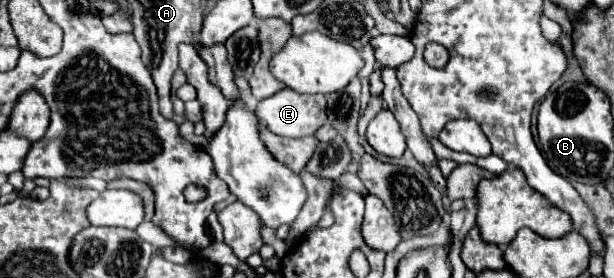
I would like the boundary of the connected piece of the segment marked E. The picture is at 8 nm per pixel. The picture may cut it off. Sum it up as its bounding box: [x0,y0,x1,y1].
[258,88,326,138]

